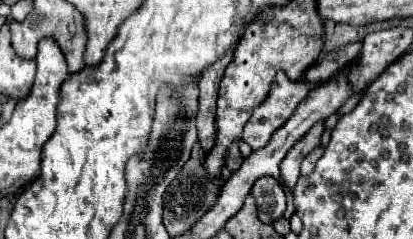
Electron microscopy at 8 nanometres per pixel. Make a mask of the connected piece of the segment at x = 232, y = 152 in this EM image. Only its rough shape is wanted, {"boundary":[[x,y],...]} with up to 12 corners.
{"boundary":[[239,141],[229,146],[225,166],[236,172],[241,168],[243,156],[239,152]]}

